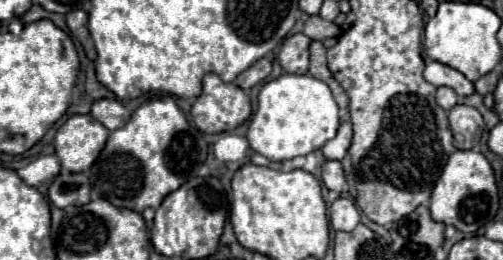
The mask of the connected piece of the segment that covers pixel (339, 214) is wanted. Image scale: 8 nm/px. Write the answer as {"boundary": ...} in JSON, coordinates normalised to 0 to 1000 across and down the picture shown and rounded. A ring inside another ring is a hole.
{"boundary":[[[676,758],[656,788],[656,858],[668,888],[696,888],[716,858],[712,804],[696,758]]]}

